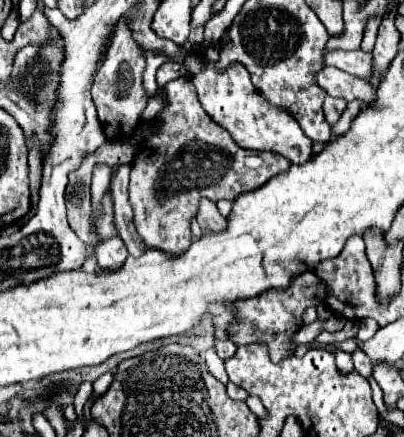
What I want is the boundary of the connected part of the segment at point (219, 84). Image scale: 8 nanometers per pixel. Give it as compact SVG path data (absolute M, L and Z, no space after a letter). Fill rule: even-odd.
M199 56L201 62L201 72L191 76L191 82L199 94L199 102L205 108L205 112L219 124L223 126L233 140L247 150L269 150L277 152L285 158L289 158L293 164L303 164L309 160L313 152L313 142L301 132L301 126L289 112L269 104L253 88L253 82L249 78L249 72L243 64L229 64L225 72L217 70L217 60L209 60L207 56Z

